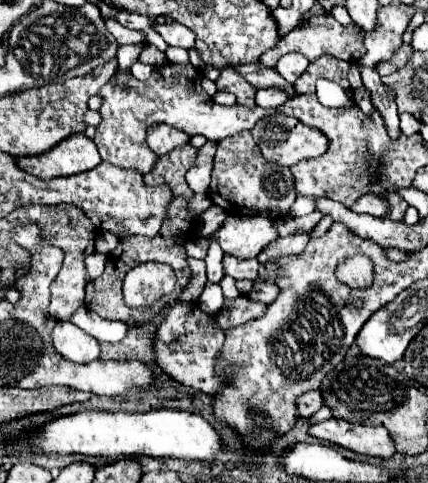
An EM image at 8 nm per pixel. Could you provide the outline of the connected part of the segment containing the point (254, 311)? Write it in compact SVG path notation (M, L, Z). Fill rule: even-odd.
M240 295L234 301L226 301L230 305L230 311L224 313L216 313L214 321L222 327L222 329L230 329L236 327L236 323L246 323L250 319L258 319L264 315L266 305L264 303L254 303L250 301L246 295Z

